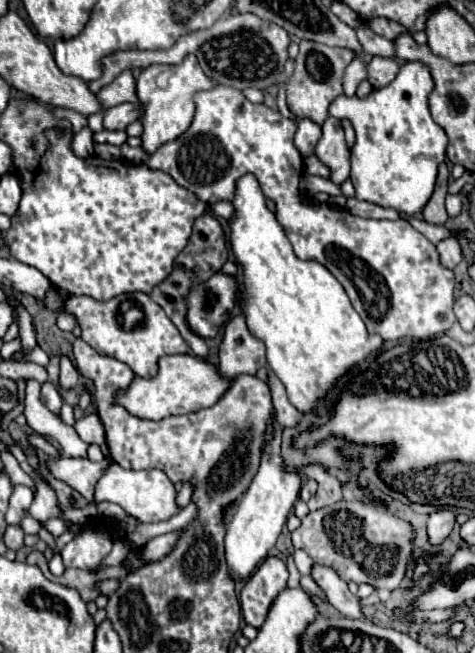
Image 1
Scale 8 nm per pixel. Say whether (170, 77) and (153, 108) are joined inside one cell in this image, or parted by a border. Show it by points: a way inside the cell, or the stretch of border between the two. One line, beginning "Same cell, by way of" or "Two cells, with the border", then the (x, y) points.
Same cell, by way of (168, 96)

